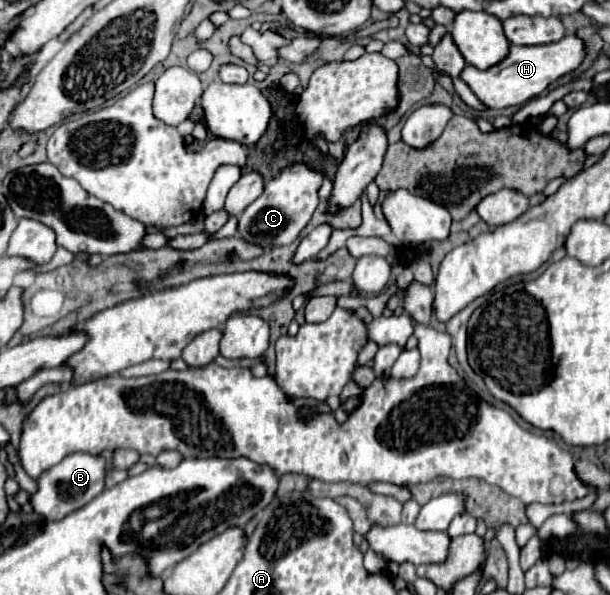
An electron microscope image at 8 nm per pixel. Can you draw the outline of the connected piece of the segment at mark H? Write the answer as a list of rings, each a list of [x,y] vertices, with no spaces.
[[[576,34],[564,36],[552,44],[540,46],[510,46],[510,54],[500,64],[488,70],[476,70],[466,66],[460,72],[460,78],[470,86],[470,90],[478,96],[478,100],[488,108],[508,108],[508,106],[522,106],[528,100],[540,96],[552,82],[562,78],[564,74],[576,70],[586,58],[586,42]]]

